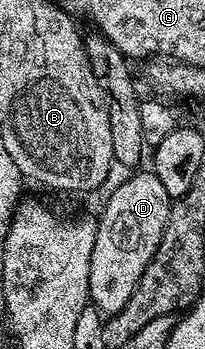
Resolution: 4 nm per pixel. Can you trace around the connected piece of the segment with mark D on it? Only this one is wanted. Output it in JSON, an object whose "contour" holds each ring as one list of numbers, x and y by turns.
{"contour":[[151,171,136,173,128,177,108,197,100,217,96,221,94,251,90,255,90,291,91,304,101,314,111,315,126,307,142,271,150,263,158,243,166,231,168,216,172,210,174,198,162,187,162,182]]}

